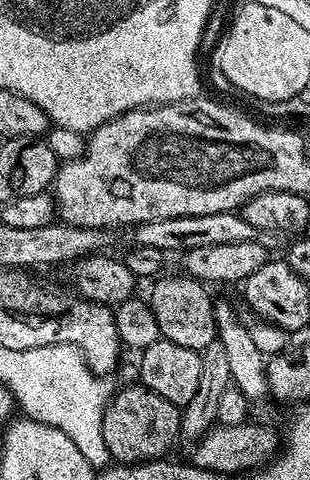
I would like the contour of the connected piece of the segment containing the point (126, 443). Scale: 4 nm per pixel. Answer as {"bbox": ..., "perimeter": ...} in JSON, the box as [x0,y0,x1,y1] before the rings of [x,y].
{"bbox":[101,385,180,463],"perimeter":[[[127,385],[116,390],[103,413],[101,433],[105,433],[105,449],[109,449],[115,463],[142,463],[168,454],[180,438],[180,408],[165,401],[157,393],[142,385]]]}

